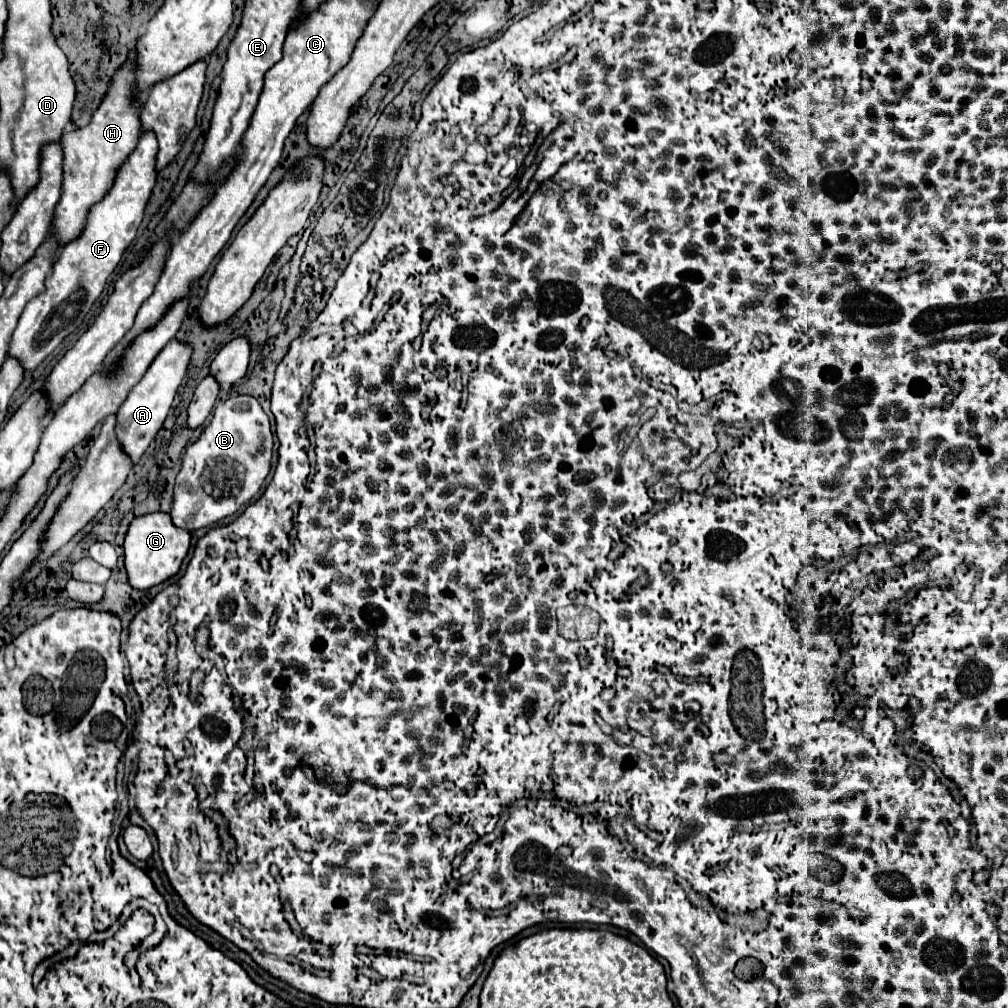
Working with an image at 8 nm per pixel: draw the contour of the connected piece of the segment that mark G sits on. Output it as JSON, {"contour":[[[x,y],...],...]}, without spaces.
{"contour":[[[159,511],[159,513],[147,513],[141,517],[135,517],[125,533],[125,545],[123,545],[129,583],[135,589],[145,591],[175,575],[189,553],[189,541],[191,541],[191,533],[187,529],[177,527],[171,521],[169,513]]]}

